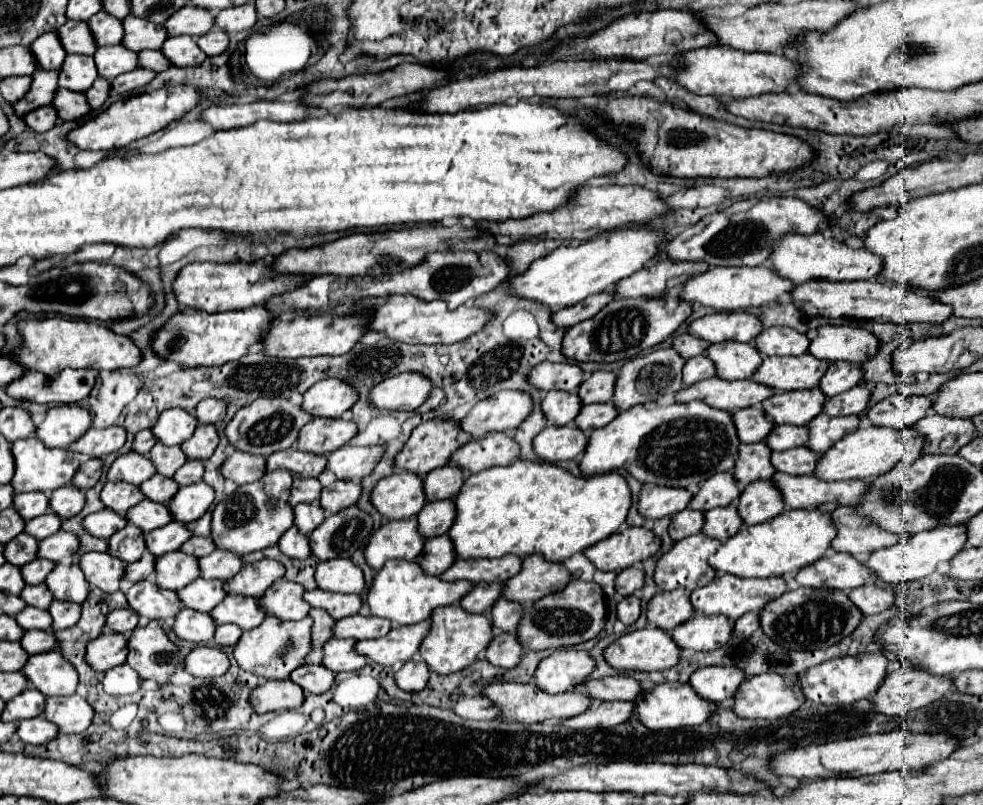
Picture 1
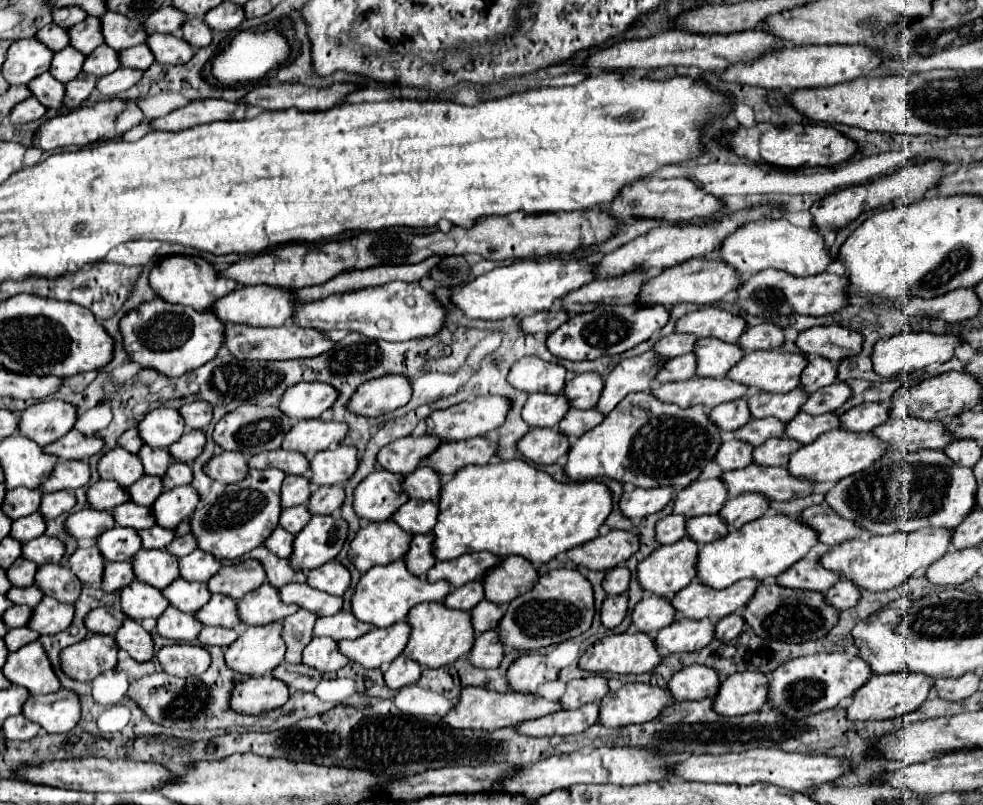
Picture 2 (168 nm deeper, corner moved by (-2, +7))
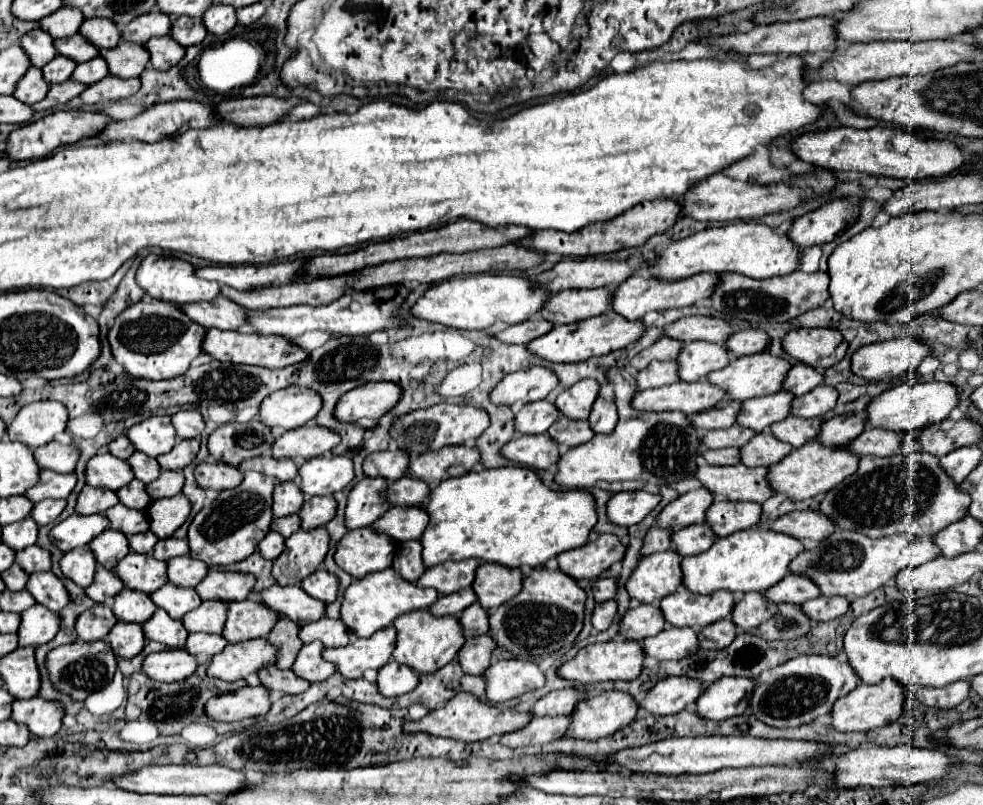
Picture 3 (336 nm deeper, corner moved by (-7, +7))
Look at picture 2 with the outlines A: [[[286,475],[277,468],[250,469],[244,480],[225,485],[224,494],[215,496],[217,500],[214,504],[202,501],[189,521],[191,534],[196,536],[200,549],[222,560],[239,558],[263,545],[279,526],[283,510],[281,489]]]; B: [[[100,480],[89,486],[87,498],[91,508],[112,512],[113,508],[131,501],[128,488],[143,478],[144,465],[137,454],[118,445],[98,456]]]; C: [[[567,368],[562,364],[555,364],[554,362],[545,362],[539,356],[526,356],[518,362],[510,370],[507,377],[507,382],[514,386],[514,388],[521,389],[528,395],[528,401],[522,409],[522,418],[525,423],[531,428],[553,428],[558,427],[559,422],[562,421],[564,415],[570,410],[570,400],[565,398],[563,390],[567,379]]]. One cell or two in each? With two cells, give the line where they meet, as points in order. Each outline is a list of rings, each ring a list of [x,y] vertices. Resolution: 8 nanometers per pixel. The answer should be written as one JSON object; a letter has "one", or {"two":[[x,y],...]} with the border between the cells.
{"A":"one","B":{"two":[[100,479],[111,479],[127,488]]},"C":{"two":[[529,393],[546,392],[562,393]]}}

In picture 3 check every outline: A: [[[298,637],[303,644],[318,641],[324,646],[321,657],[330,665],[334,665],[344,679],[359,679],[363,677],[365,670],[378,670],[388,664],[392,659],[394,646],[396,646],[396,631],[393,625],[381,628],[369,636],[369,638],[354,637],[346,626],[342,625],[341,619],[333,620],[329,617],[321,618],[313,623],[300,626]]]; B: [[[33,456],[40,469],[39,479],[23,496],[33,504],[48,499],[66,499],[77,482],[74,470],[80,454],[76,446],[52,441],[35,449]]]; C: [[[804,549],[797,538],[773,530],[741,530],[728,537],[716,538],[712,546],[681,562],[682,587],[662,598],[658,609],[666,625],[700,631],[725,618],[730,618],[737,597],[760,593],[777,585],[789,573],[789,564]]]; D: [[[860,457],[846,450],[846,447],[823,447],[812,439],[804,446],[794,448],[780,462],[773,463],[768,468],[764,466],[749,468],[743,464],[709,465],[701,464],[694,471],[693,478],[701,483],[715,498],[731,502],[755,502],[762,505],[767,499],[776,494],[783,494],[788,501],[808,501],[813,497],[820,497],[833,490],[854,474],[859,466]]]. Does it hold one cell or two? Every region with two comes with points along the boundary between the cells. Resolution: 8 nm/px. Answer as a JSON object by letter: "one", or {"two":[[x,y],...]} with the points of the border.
{"A":{"two":[[353,636],[345,645],[326,647],[324,649]]},"B":{"two":[[40,471],[50,469],[53,472],[73,473]]},"C":{"two":[[682,587],[685,587],[692,593],[702,594],[728,590],[737,596]]},"D":{"two":[[768,468],[765,471],[765,482],[774,494]]}}

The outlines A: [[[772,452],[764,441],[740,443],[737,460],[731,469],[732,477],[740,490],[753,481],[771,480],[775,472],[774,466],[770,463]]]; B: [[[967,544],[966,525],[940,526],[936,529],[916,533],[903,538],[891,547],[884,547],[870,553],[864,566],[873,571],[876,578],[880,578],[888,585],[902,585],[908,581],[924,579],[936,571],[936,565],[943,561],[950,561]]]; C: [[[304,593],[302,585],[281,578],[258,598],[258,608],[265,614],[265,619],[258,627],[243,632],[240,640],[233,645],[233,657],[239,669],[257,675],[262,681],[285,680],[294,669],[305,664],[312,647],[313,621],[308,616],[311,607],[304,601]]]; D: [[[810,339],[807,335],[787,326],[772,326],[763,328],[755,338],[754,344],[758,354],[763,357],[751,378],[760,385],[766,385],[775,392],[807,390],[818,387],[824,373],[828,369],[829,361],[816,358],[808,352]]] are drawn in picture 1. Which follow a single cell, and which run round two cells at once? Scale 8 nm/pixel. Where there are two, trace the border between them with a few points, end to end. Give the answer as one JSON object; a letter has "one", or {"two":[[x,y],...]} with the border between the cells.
{"A":"one","B":"one","C":{"two":[[307,616],[294,620],[282,620],[276,616],[265,617]]},"D":{"two":[[807,352],[803,352],[800,355],[768,355],[763,358]]}}

